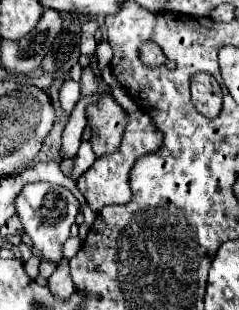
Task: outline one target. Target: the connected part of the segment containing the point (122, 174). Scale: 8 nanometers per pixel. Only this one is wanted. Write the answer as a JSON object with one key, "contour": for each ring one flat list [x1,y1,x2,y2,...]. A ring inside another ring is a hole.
{"contour":[[117,87,117,89,113,89,113,97,117,101,121,101,125,111,129,113,129,125,125,129,121,147,115,153,109,153,109,155,103,155,101,159,97,159,93,163,93,167,77,179,79,191,83,193,83,197,87,199,87,203,91,205,91,209,95,213,99,213,105,205,123,205,123,203,127,203,131,199,129,171,131,171,133,163,141,155,147,155,147,153,153,153,155,149,159,149,161,143,163,143,163,133,155,127,155,123,149,117,149,113,145,113,143,109,139,109,139,105,135,105,135,101,129,97,129,93,125,93,121,87]]}

